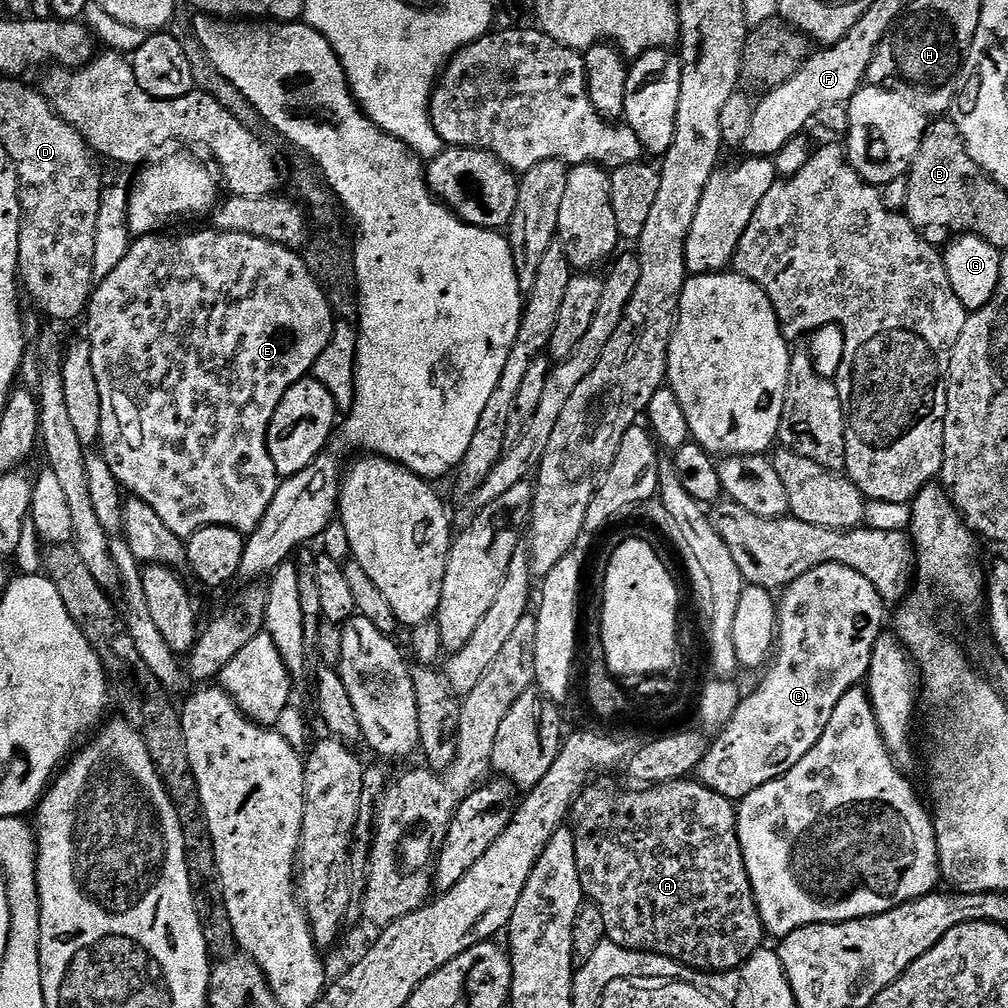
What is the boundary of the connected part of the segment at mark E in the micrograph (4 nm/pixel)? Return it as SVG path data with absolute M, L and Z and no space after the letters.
M219 230L211 231L192 232L189 236L153 234L133 239L129 243L128 253L110 270L108 276L103 277L93 287L92 299L88 301L88 311L86 313L86 321L88 320L88 333L86 333L88 354L90 356L90 366L94 372L94 382L98 384L98 398L100 399L100 410L102 412L98 444L99 447L104 447L102 449L104 461L110 466L110 470L114 470L114 478L120 483L121 489L125 493L131 494L135 499L146 502L146 506L150 506L150 510L154 510L154 514L158 514L158 518L162 518L162 522L166 522L166 526L170 526L170 530L174 535L181 538L192 536L200 528L205 528L206 526L226 526L227 528L233 528L247 534L256 529L258 522L262 522L262 514L266 514L266 510L276 493L276 488L281 482L281 477L276 475L274 462L270 462L270 454L268 453L268 427L270 426L270 418L274 418L274 410L278 410L278 402L282 402L282 394L286 394L286 390L290 390L290 386L294 382L305 379L311 373L317 360L325 355L324 347L327 346L328 339L332 336L332 312L328 309L328 304L330 305L329 297L326 295L320 282L309 272L303 255L299 251L286 248L282 244L275 244L269 240L254 238L250 234L222 232Z

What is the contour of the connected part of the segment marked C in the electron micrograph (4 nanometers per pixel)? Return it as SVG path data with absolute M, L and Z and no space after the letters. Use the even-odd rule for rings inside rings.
M818 566L783 589L776 609L776 643L763 673L764 681L741 699L738 710L717 735L721 736L709 743L708 753L698 769L699 783L728 800L739 802L746 794L766 786L766 782L774 782L798 766L798 762L810 754L818 738L822 738L834 714L834 706L842 702L842 694L867 677L874 642L878 642L885 631L884 611L886 605L878 590L874 590L874 585L866 582L858 570L850 570L850 566Z

